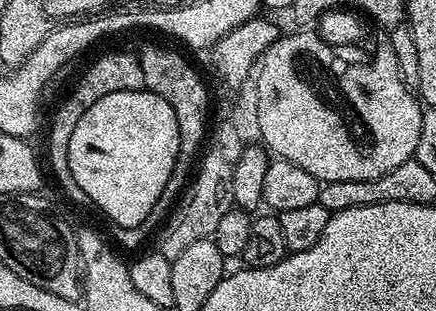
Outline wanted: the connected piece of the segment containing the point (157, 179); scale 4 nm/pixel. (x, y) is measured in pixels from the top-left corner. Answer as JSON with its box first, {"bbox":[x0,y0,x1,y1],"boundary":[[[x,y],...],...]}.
{"bbox":[69,94,178,224],"boundary":[[[122,94],[103,99],[91,111],[82,114],[69,140],[69,161],[71,171],[75,171],[75,179],[79,179],[79,183],[83,183],[83,191],[91,195],[90,206],[104,211],[112,224],[139,223],[139,219],[147,215],[147,207],[155,203],[155,195],[161,195],[165,185],[169,185],[178,156],[177,119],[172,118],[171,108],[162,99],[152,95]]]}

